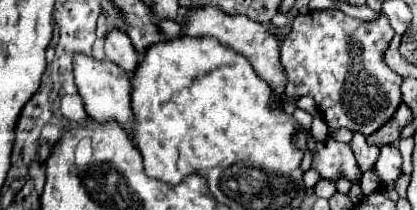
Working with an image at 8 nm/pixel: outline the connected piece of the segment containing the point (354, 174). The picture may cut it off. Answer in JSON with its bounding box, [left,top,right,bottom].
[312,136,360,180]

